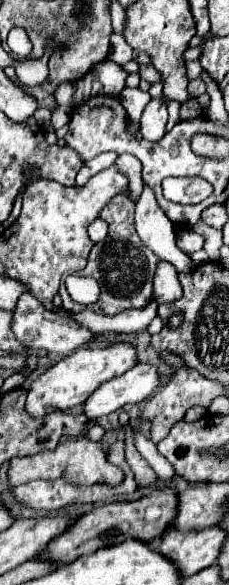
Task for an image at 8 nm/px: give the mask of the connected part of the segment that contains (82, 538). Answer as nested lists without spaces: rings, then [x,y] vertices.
[[[171,488],[153,490],[151,494],[133,502],[111,502],[111,504],[97,506],[91,512],[83,514],[73,528],[69,528],[53,542],[49,542],[47,548],[41,552],[41,556],[51,556],[51,560],[59,560],[59,562],[73,562],[83,554],[91,554],[97,548],[105,548],[111,544],[119,544],[127,538],[149,542],[153,538],[163,536],[165,530],[171,528],[177,516],[175,508],[177,508],[177,494]]]

